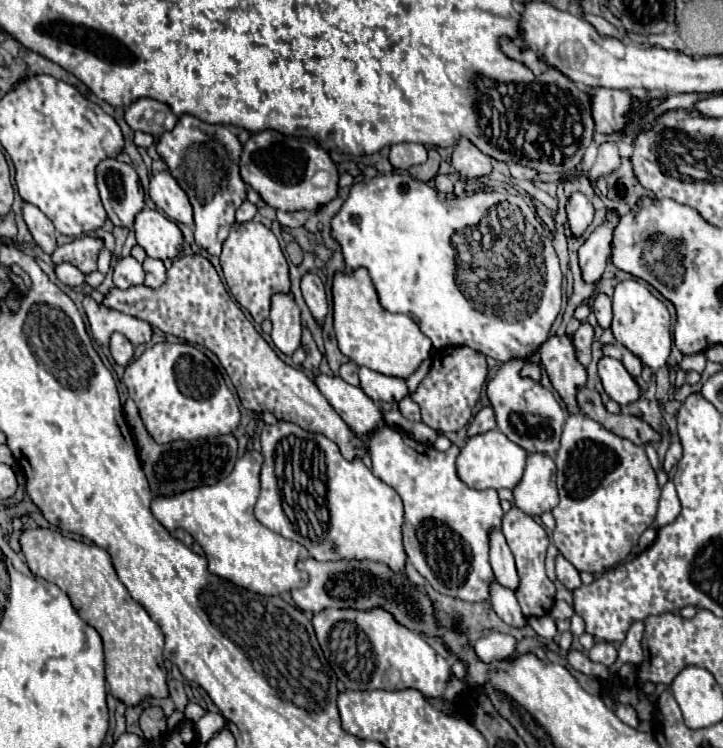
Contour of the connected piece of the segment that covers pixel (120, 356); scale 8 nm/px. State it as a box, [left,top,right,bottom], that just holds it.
[109,332,133,366]

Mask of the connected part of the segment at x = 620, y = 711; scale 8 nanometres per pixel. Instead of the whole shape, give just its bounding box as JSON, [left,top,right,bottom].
[615,704,639,728]

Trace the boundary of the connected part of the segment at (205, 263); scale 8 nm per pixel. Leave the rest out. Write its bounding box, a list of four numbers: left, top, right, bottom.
[101,254,381,460]

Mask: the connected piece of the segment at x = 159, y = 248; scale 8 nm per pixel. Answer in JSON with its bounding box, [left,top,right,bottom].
[135,210,183,262]

